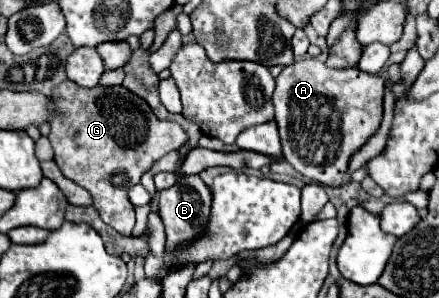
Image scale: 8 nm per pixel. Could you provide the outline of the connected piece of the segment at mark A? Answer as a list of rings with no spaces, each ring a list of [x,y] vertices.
[[[303,58],[285,66],[275,80],[273,106],[283,158],[299,174],[323,186],[341,186],[351,156],[381,124],[385,78],[379,74],[365,74],[359,68],[337,70],[315,58]]]

